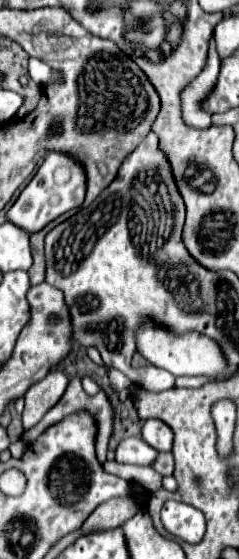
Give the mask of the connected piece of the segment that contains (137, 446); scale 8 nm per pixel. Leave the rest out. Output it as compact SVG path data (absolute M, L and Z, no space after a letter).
M125 438L115 450L115 460L123 464L141 464L149 466L157 458L157 452L149 448L141 438Z

